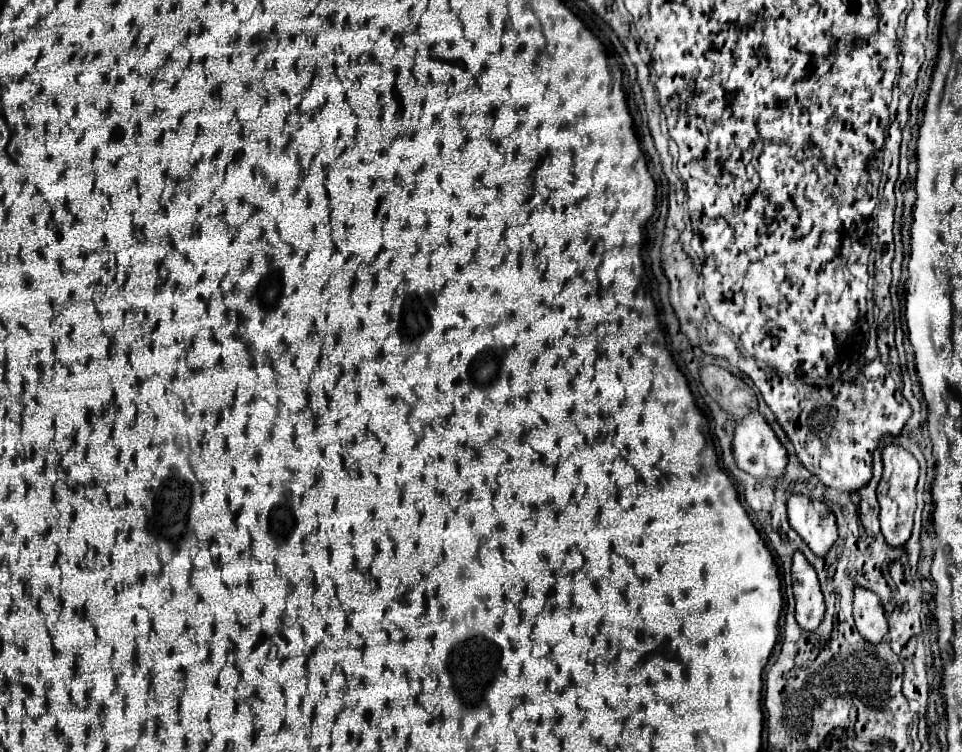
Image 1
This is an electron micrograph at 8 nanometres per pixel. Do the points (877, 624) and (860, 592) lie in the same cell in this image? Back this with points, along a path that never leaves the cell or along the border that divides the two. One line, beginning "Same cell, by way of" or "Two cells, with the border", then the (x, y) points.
Same cell, by way of (871, 606)

